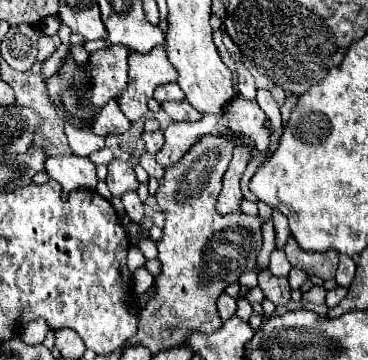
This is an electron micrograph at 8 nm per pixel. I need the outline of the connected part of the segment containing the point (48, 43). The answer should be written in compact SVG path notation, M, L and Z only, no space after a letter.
M42 35L40 41L38 41L38 61L46 61L56 51L58 45L60 45L60 37L58 35L52 35L52 37Z

